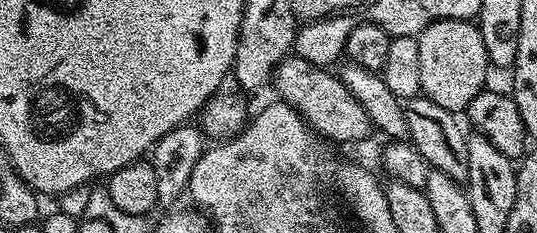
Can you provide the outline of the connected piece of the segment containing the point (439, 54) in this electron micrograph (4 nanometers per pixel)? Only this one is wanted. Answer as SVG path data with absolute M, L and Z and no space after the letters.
M441 19L423 29L418 36L418 44L422 94L444 109L455 113L465 112L472 97L479 95L487 86L486 70L492 67L477 22L468 19Z

